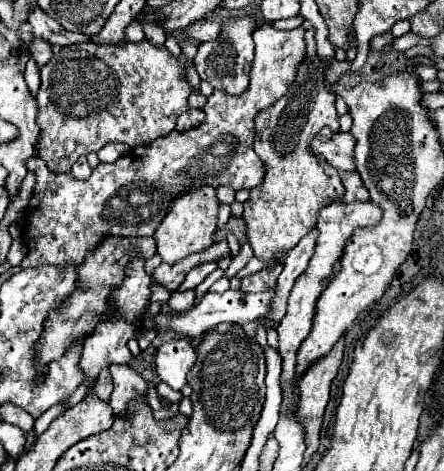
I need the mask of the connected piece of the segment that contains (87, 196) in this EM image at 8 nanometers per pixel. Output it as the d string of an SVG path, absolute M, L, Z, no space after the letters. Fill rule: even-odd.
M261 25L255 33L255 61L251 69L251 85L239 95L231 97L225 91L215 89L203 107L205 119L201 125L189 131L171 131L165 137L155 139L151 145L131 149L127 155L113 163L99 163L91 177L85 181L75 181L71 175L55 175L47 171L47 165L35 163L29 167L37 173L37 185L33 189L27 215L27 231L23 235L27 243L27 255L21 261L21 269L37 265L75 265L85 261L85 255L95 251L97 245L107 237L145 237L153 235L157 225L167 213L169 201L175 199L185 189L199 185L229 185L235 191L251 189L259 185L263 177L263 163L259 169L259 157L253 151L255 137L255 115L275 103L291 79L305 55L303 29L277 31L273 27ZM137 193L141 193L141 203L137 203ZM149 195L149 217L137 217L137 207L145 203ZM133 197L133 205L129 199Z

